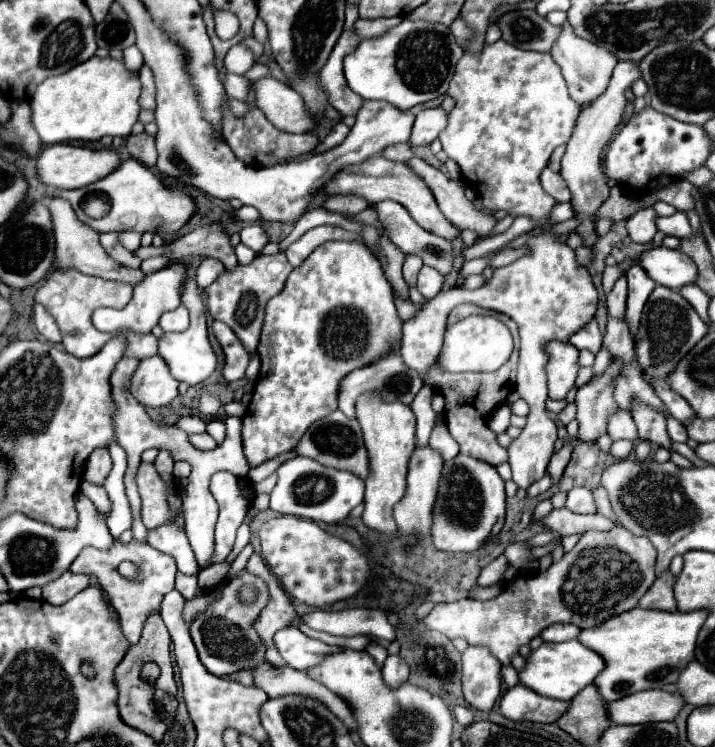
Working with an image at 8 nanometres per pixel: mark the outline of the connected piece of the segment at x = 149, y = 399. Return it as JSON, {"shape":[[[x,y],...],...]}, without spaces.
{"shape":[[[151,356],[139,362],[129,390],[139,404],[147,408],[161,408],[177,396],[177,386],[179,382],[171,376],[167,364],[159,360],[159,356]]]}

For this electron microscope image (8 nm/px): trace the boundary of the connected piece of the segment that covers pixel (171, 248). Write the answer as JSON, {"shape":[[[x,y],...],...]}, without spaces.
{"shape":[[[219,224],[197,228],[185,236],[177,236],[175,240],[165,242],[159,248],[139,246],[135,250],[135,256],[141,260],[147,260],[151,256],[163,256],[169,262],[183,260],[187,256],[211,256],[211,258],[221,260],[227,270],[239,266],[235,250],[229,244],[229,236],[225,234],[225,230]]]}

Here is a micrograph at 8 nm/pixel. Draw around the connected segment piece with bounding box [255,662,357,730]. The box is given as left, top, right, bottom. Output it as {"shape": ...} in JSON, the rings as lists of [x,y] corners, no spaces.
{"shape":[[[263,662],[259,668],[255,668],[255,686],[263,688],[269,698],[285,696],[285,694],[305,694],[311,696],[325,706],[331,708],[335,716],[339,716],[349,730],[357,730],[357,722],[347,706],[345,700],[329,692],[323,684],[307,678],[305,672],[293,670],[293,668],[273,668],[271,664]]]}

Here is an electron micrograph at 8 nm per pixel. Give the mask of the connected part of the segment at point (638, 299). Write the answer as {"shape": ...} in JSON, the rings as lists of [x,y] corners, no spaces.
{"shape":[[[639,264],[631,266],[625,274],[627,278],[627,284],[629,284],[629,296],[627,296],[627,322],[629,322],[629,328],[631,328],[631,336],[633,336],[633,342],[635,342],[635,332],[639,328],[639,318],[641,318],[641,310],[643,310],[643,304],[647,302],[649,294],[653,292],[655,288],[655,282],[647,276],[647,272],[643,268],[639,268]]]}

